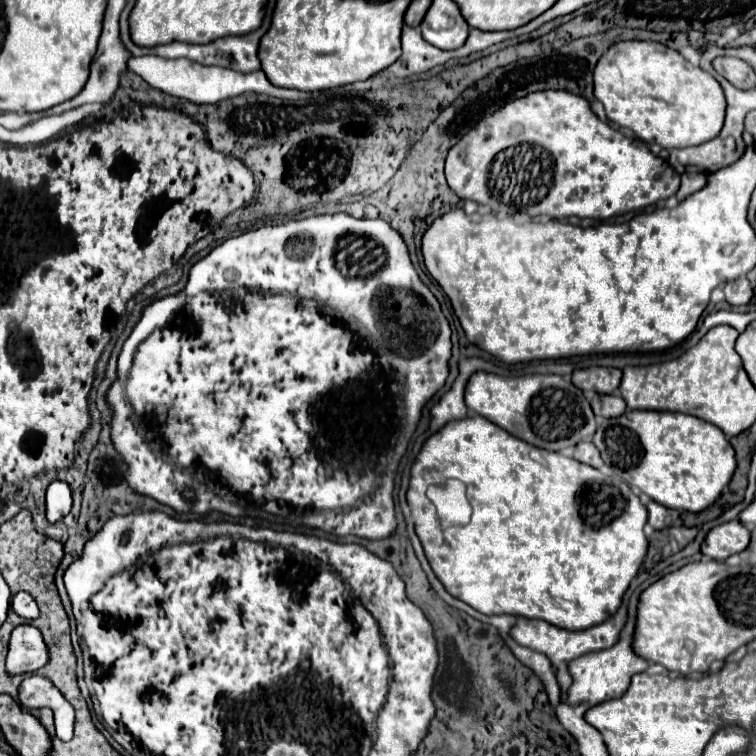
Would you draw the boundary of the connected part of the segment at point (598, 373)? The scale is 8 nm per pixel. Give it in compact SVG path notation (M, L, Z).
M600 366L576 370L572 374L572 382L580 390L594 390L598 394L616 392L618 386L620 386L620 378L622 378L622 370L618 370L618 368L600 368Z

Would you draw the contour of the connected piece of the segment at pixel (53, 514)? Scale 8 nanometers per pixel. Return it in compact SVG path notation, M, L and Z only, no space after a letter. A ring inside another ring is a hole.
M54 480L48 486L46 492L46 508L48 508L48 520L60 522L72 508L72 490L66 482Z

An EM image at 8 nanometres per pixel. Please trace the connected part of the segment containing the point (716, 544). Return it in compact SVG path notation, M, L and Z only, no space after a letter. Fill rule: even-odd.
M730 520L712 528L702 544L702 554L714 560L726 560L732 554L742 552L750 544L750 532L740 520Z

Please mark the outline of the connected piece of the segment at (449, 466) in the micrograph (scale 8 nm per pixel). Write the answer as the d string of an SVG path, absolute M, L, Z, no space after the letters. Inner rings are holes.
M482 416L454 420L426 440L412 466L406 496L416 534L420 536L434 574L452 596L482 614L538 618L564 630L584 630L602 624L620 608L622 596L640 570L648 550L648 538L644 536L648 512L624 480L606 476L558 452L540 450L510 436ZM449 479L466 484L468 500L474 510L468 526L442 528L438 511L426 498L426 488L430 484Z

